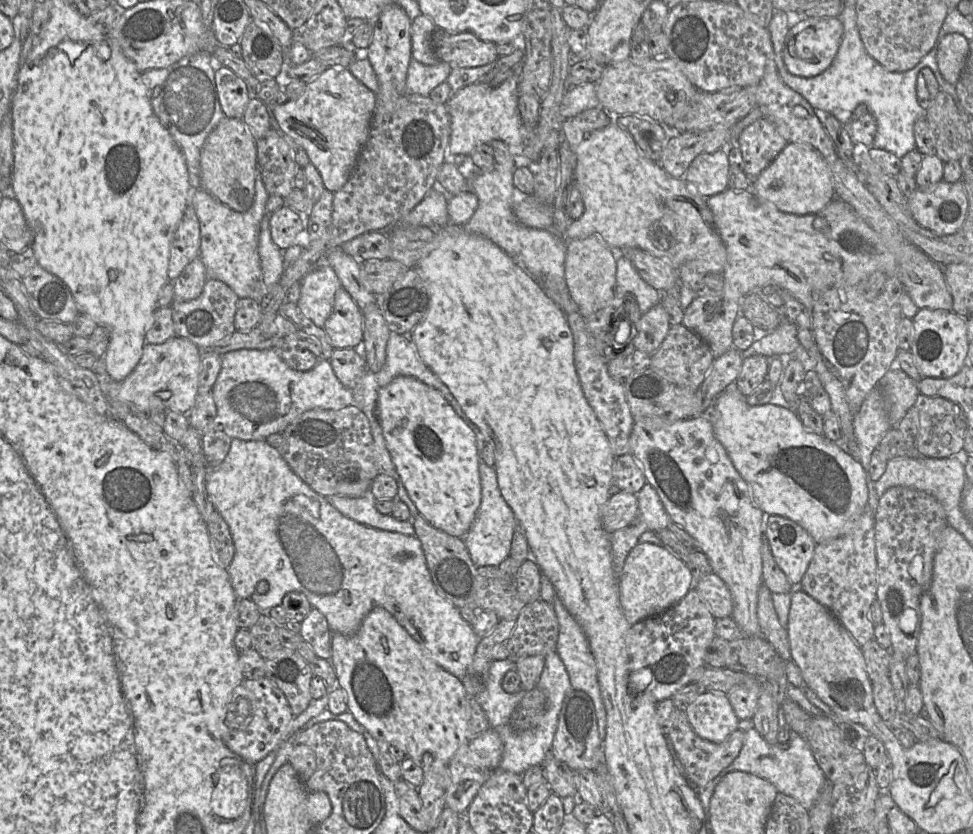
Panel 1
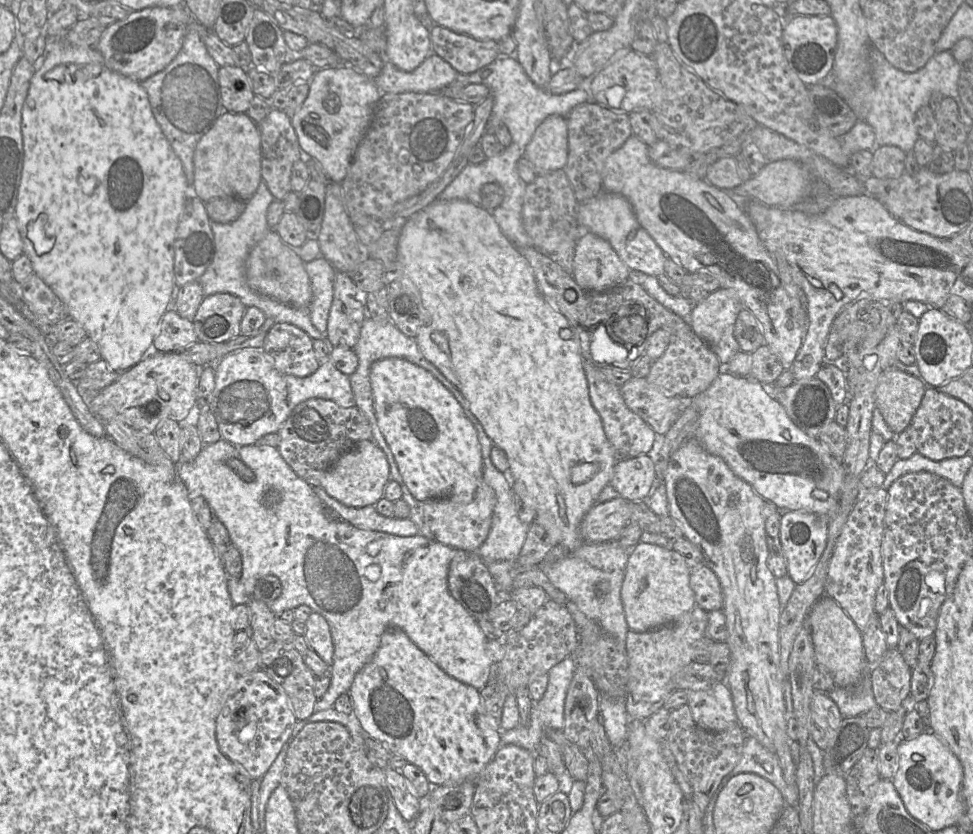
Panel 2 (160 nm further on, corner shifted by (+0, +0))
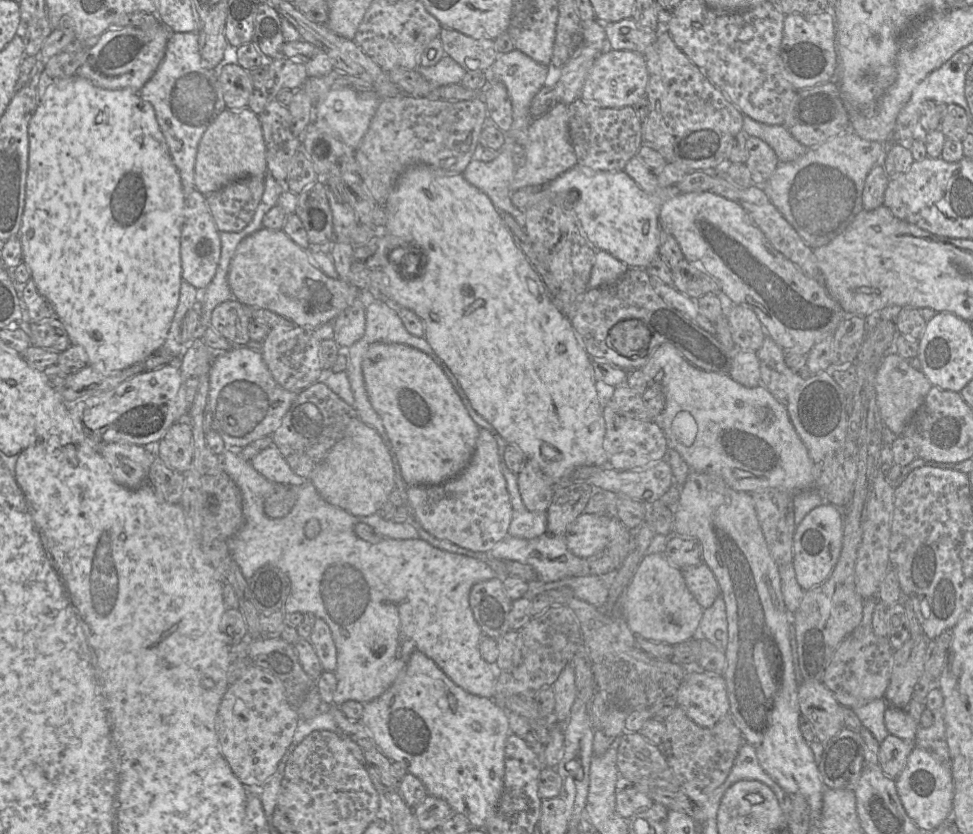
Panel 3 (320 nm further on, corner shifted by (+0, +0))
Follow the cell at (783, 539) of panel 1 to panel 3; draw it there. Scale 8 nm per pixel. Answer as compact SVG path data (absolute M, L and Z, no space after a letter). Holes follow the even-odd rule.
M824 502L811 510L796 526L793 541L793 566L797 582L804 591L823 583L832 573L839 559L844 536L844 512Z

